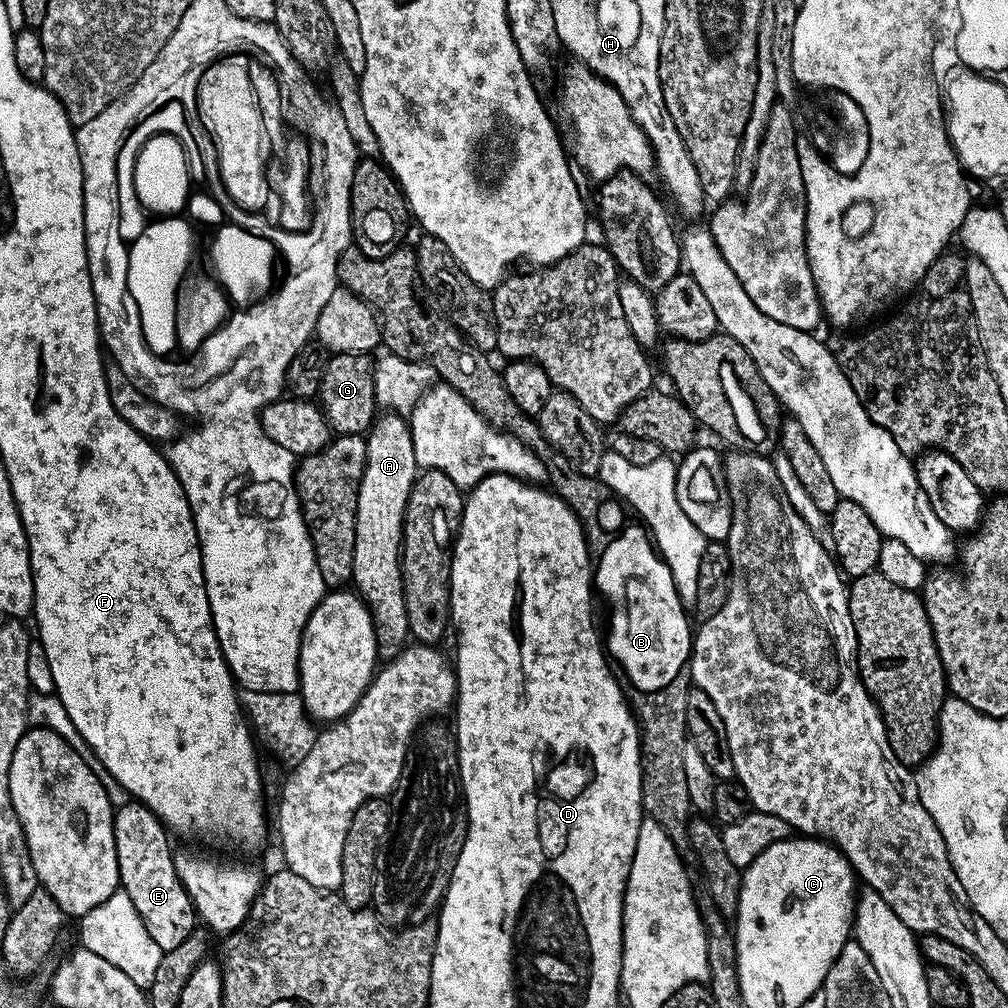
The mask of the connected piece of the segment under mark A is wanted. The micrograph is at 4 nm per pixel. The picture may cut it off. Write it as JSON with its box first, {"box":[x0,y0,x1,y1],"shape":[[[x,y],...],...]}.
{"box":[351,410,418,658],"shape":[[[391,410],[383,414],[373,419],[372,426],[366,433],[366,466],[358,486],[351,583],[365,604],[372,609],[379,655],[391,658],[405,647],[410,636],[400,569],[400,547],[406,502],[418,475],[418,465],[414,458],[409,421]]]}

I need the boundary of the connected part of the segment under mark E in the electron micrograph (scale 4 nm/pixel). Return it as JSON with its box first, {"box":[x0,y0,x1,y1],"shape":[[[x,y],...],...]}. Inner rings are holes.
{"box":[112,803,197,953],"shape":[[[127,803],[121,808],[119,805],[112,818],[120,888],[130,894],[130,902],[134,902],[138,918],[142,918],[142,926],[146,926],[150,938],[158,942],[161,953],[169,952],[186,942],[186,938],[197,931],[196,908],[176,873],[174,847],[168,841],[169,829],[165,828],[162,821],[145,804]]]}

